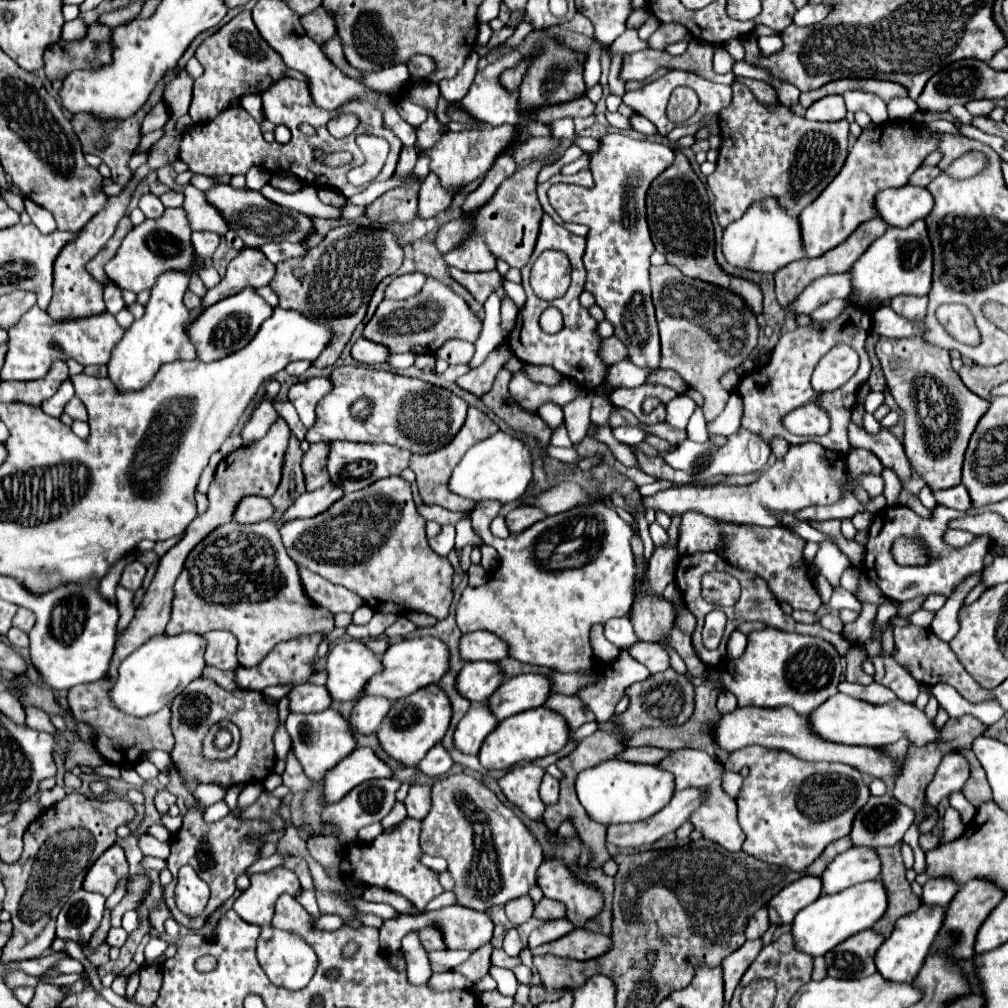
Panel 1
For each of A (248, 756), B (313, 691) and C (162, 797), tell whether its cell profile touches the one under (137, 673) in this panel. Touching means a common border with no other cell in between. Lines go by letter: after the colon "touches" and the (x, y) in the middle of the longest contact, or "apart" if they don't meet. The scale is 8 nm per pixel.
A: touches (185, 688)
B: apart
C: apart

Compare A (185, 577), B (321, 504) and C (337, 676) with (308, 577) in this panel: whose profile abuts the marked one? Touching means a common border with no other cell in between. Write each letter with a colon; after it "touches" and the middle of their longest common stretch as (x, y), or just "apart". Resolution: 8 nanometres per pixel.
A: touches (307, 596)
B: apart
C: apart

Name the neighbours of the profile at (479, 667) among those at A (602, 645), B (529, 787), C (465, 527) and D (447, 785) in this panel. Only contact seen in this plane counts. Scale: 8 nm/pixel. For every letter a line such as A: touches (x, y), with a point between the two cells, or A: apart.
A: apart
B: apart
C: apart
D: apart

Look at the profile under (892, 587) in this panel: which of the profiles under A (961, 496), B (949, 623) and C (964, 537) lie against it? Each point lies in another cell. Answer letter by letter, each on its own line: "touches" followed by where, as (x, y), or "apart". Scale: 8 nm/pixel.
A: touches (954, 508)
B: touches (963, 580)
C: touches (953, 545)

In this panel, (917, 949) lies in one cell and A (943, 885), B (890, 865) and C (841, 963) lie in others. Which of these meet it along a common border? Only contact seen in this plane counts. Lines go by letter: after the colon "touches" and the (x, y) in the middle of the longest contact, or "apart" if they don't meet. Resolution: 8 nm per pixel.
A: touches (934, 905)
B: touches (902, 916)
C: touches (875, 953)

